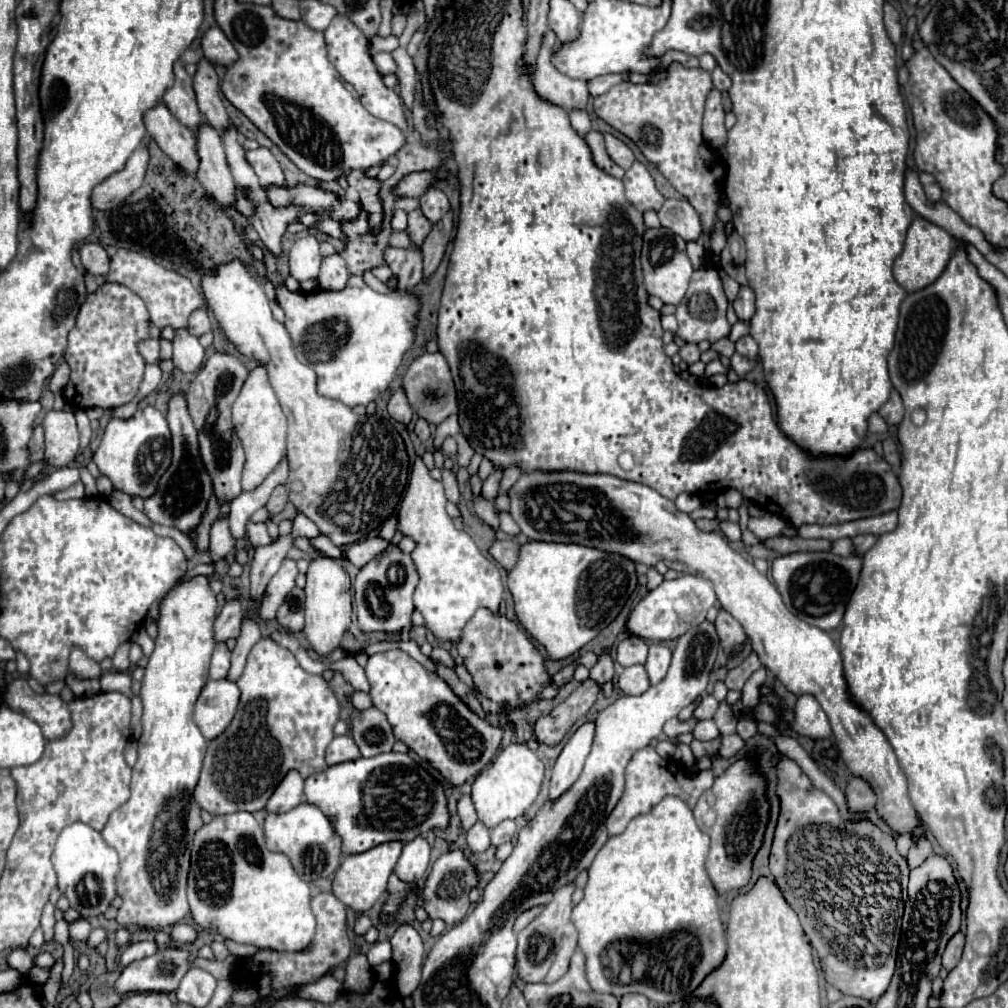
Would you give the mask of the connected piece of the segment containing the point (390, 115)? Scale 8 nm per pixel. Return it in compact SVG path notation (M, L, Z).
M337 15L331 25L325 29L325 43L327 43L327 51L329 51L329 61L335 65L335 69L339 71L339 75L353 85L353 89L357 91L363 107L373 113L375 117L389 121L393 125L397 125L401 131L407 131L407 117L405 117L405 109L403 109L403 101L401 97L385 87L383 83L383 75L377 71L371 53L369 53L369 41L367 37L355 27L355 23L351 23L351 19L347 19L345 15Z

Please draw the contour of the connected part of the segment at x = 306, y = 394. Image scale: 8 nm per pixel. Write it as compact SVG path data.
M233 259L203 273L201 289L227 341L233 343L241 355L251 357L267 367L269 383L275 389L279 403L287 415L289 479L297 479L303 485L301 493L293 493L293 491L289 493L289 501L295 505L299 513L309 517L319 527L319 531L327 535L335 545L357 543L373 535L395 513L395 505L399 505L409 479L407 449L393 423L387 419L379 419L377 415L365 415L363 419L359 419L345 403L321 397L317 393L315 371L299 363L285 325L273 317L263 285L255 281L255 277L251 275L251 271L243 261Z

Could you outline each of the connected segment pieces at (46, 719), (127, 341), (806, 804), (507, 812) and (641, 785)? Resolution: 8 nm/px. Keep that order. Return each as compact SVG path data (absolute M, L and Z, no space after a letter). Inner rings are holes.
M15 679L7 687L7 705L13 711L33 719L49 741L67 735L71 729L71 713L67 703L57 695L37 695L29 687L27 679Z
M105 283L95 293L87 295L87 301L83 303L79 311L79 319L69 335L69 345L65 351L65 359L71 367L71 379L67 387L63 389L65 399L79 409L89 407L119 407L135 399L143 371L145 361L137 351L137 341L149 337L149 313L141 297L137 297L133 291L129 291L125 285L119 283Z
M783 757L777 773L781 815L769 857L771 877L781 889L785 901L797 913L809 943L817 951L825 981L837 987L843 995L877 1001L887 991L895 971L903 899L907 897L907 861L897 853L895 837L883 833L871 821L843 821L833 799L809 781L795 761Z
M521 743L507 745L473 781L471 799L477 809L479 821L489 829L493 829L505 819L521 817L539 795L543 771L545 771L543 763L527 745Z
M643 747L639 749L633 759L627 765L625 771L625 791L619 799L619 803L615 805L613 813L607 819L607 831L609 835L619 835L623 833L623 829L627 827L627 823L637 817L643 815L647 811L651 811L665 795L675 795L679 799L683 799L689 807L695 807L697 799L701 797L701 793L705 793L711 785L713 785L713 773L711 771L699 771L699 773L689 773L685 769L681 769L681 765L673 759L663 759L657 755L657 751L653 747Z

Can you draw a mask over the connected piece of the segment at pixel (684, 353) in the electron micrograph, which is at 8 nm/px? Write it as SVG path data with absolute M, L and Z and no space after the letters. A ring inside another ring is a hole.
M687 343L687 345L681 347L679 355L681 355L681 359L683 359L687 365L691 365L691 363L699 361L699 355L701 355L701 353L699 353L699 349L697 349L695 343Z

